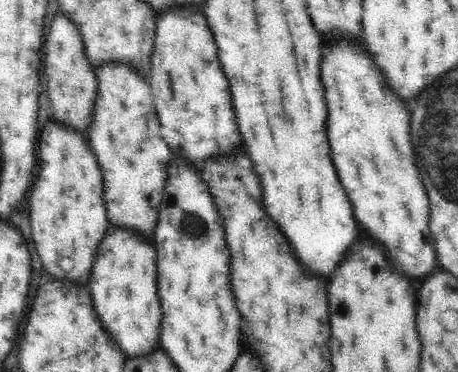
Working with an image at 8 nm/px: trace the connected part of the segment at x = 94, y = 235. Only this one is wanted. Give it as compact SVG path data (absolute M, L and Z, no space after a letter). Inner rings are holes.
M58 122L46 124L38 142L40 172L36 186L30 192L30 224L34 244L44 262L44 270L54 278L84 282L94 266L94 250L108 230L102 172L88 138L60 126ZM60 266L72 266L68 272Z

